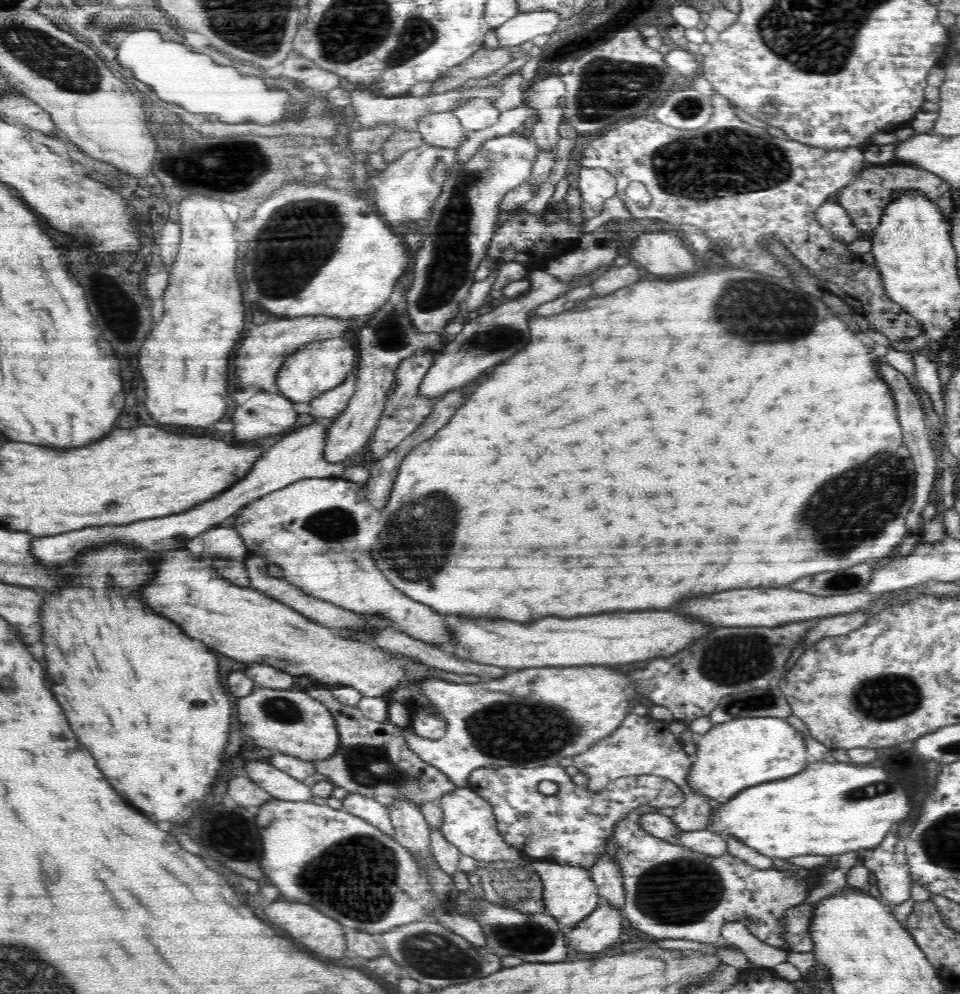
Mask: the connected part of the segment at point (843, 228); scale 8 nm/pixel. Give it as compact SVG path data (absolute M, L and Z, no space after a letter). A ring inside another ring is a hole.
M833 199L821 204L815 212L820 226L840 242L854 242L863 235L853 227L848 213Z

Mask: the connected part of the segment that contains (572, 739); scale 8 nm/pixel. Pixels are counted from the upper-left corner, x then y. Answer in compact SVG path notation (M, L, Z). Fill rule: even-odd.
M582 665L582 666L551 666L551 667L540 667L540 668L526 668L520 670L520 672L513 670L516 674L508 674L499 680L483 681L474 684L454 684L442 681L440 679L427 679L422 683L418 684L420 692L429 698L431 702L439 709L441 714L444 714L445 720L447 721L447 731L443 737L436 740L418 738L417 734L413 731L406 731L404 727L404 739L407 740L409 750L416 753L420 759L424 762L440 769L454 785L458 787L469 786L470 779L472 778L473 771L482 767L494 766L499 767L521 767L531 766L536 768L538 765L554 765L557 764L562 758L568 758L568 756L576 756L581 753L587 752L593 745L596 745L600 740L610 736L620 724L622 720L626 718L626 714L630 713L631 703L639 703L641 700L640 696L637 696L634 690L631 690L630 685L631 678L624 674L622 670L616 670L617 666L607 667L594 666L594 665Z

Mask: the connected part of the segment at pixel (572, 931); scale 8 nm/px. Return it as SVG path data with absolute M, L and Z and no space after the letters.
M601 903L588 918L565 930L568 946L584 954L604 952L620 938L623 921L622 909Z

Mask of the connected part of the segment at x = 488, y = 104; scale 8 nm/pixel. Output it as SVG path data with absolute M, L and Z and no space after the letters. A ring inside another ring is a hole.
M473 98L458 105L453 113L458 117L464 130L478 131L498 121L500 110L491 99Z

